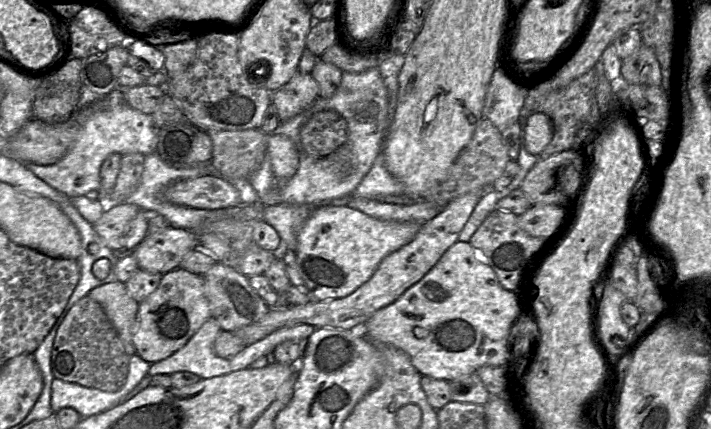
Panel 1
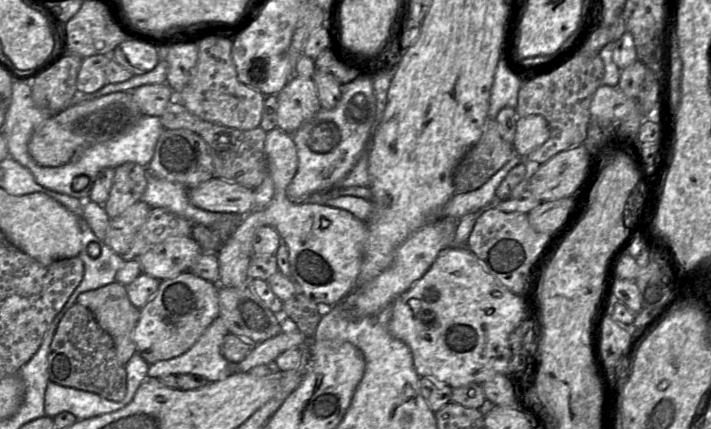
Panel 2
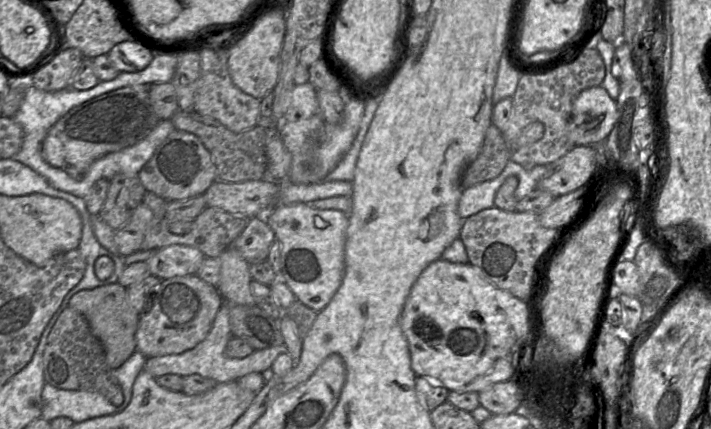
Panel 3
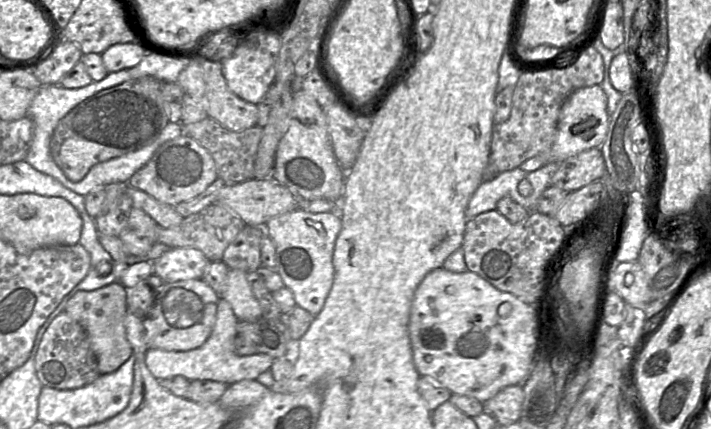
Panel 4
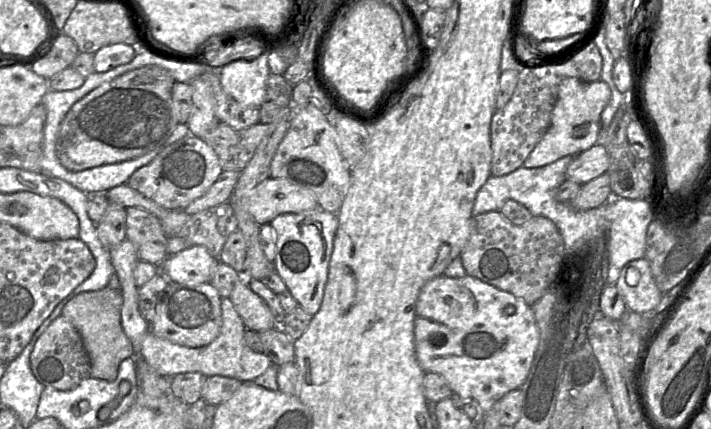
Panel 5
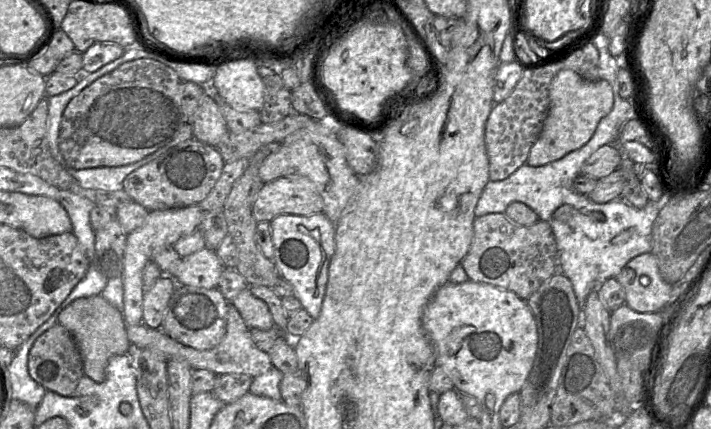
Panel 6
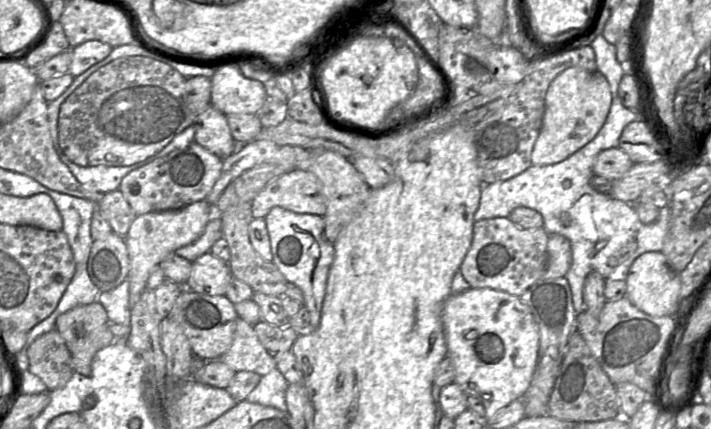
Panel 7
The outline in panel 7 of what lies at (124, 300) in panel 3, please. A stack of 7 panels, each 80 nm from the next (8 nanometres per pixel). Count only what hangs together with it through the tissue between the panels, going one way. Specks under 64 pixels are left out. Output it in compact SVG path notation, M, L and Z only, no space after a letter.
M97 300L90 304L79 305L57 317L55 329L64 339L69 349L74 372L89 376L95 354L116 340L114 334L109 329L109 324L107 312Z

